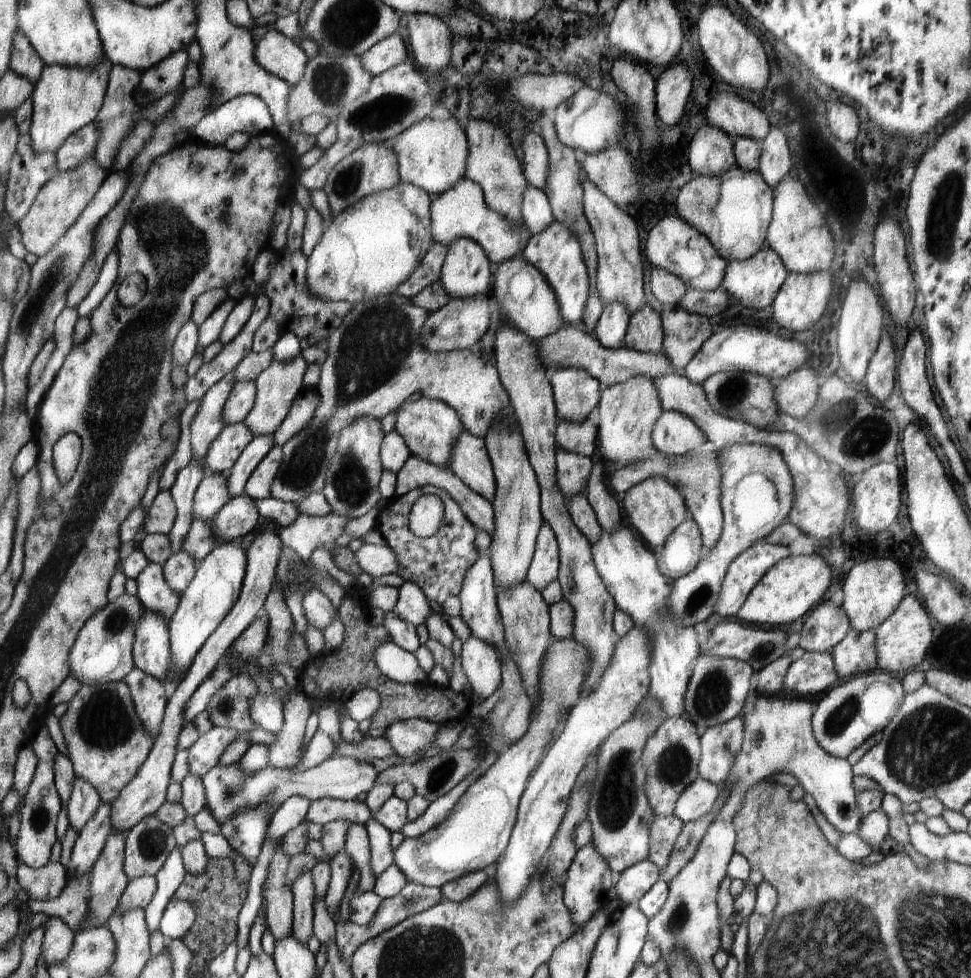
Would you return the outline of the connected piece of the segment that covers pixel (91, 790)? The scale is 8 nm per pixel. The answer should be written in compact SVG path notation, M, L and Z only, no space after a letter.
M78 777L68 810L72 825L80 832L84 830L102 802L103 798L98 789L84 777Z

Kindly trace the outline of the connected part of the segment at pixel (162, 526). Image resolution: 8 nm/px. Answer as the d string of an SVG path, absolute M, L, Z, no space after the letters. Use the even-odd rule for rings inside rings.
M161 490L154 500L152 510L148 512L143 527L149 534L168 535L175 527L179 510L171 490Z

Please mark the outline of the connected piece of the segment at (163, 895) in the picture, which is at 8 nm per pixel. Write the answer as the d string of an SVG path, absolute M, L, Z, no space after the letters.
M178 846L166 861L165 868L157 874L159 880L157 896L146 909L150 932L156 932L161 928L166 910L189 873L184 862L183 849Z

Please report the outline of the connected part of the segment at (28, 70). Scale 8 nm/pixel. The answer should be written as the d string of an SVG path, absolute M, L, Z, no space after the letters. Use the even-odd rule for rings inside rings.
M20 30L16 36L16 41L14 41L11 68L38 82L41 81L46 65L45 60L32 44L30 37Z

